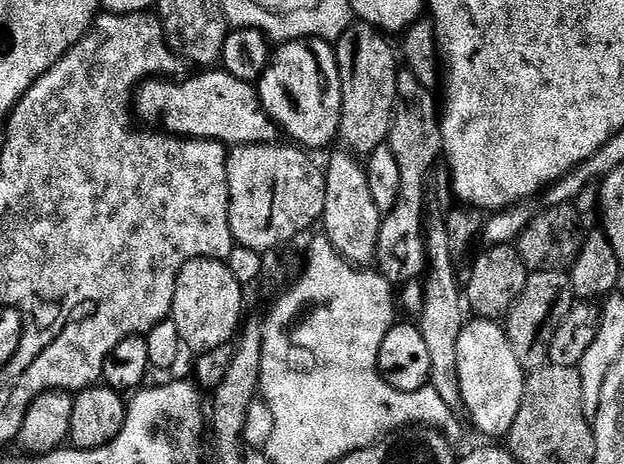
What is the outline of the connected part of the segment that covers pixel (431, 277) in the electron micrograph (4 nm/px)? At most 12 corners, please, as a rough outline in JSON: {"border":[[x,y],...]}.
{"border":[[442,215],[425,220],[427,267],[417,323],[429,387],[463,408],[457,338],[465,296]]}

